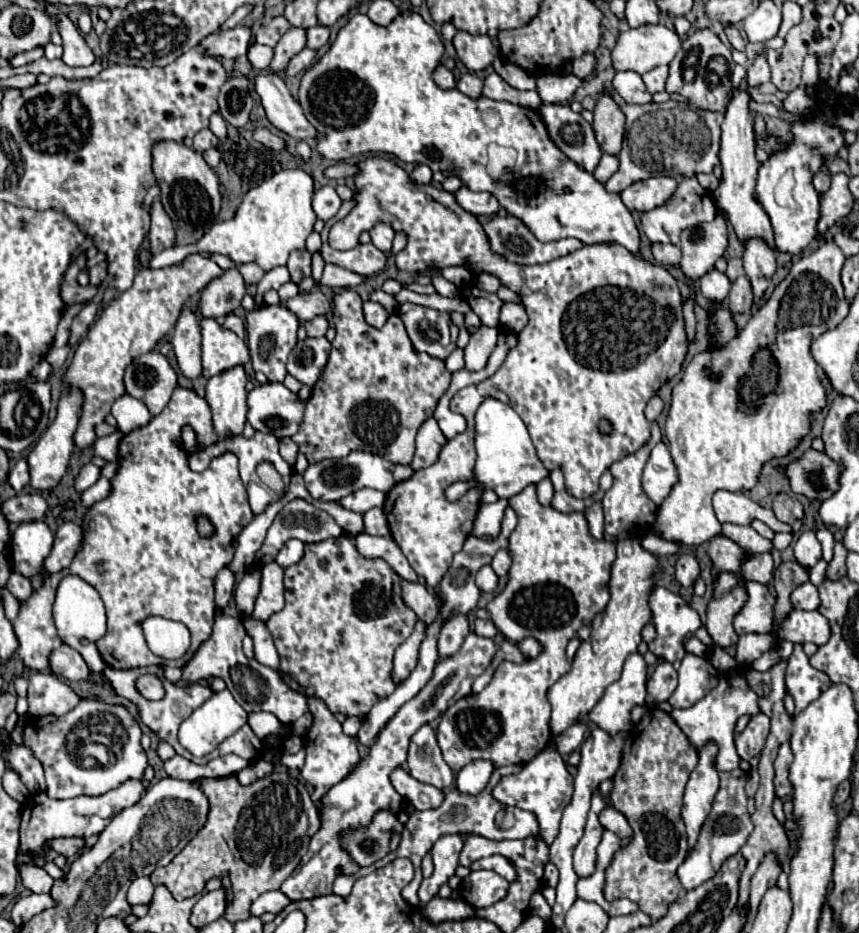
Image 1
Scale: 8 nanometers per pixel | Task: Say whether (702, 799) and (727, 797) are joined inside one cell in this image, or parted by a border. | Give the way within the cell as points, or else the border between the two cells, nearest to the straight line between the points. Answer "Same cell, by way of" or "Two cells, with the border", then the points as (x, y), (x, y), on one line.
Two cells, with the border (689, 853), (692, 853), (692, 850), (696, 847), (702, 826), (710, 815), (713, 801), (719, 790), (719, 773)

